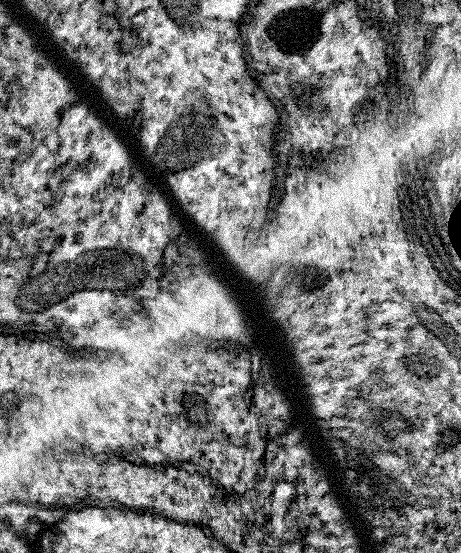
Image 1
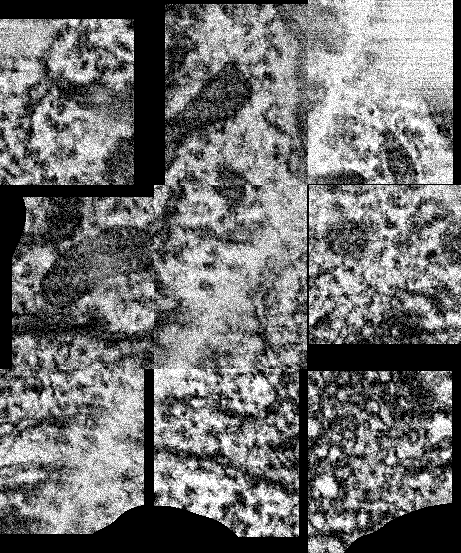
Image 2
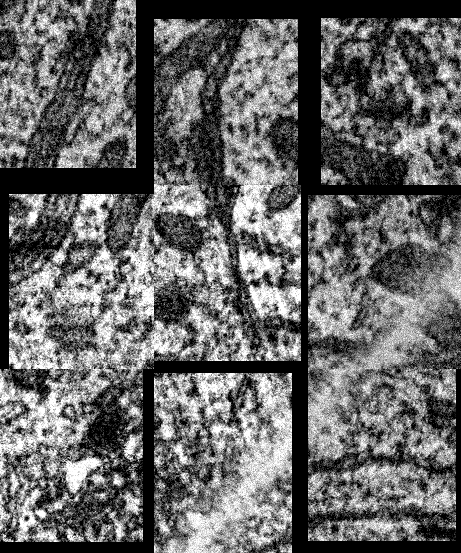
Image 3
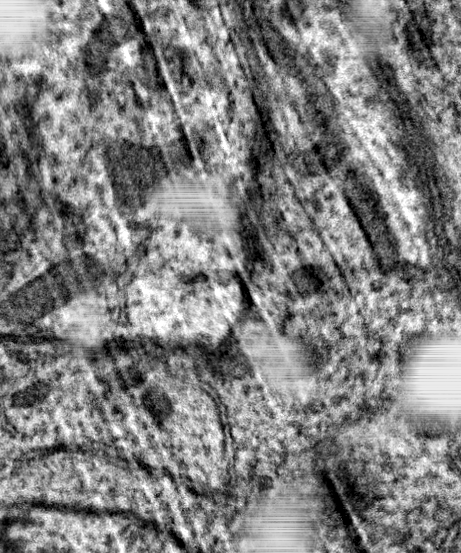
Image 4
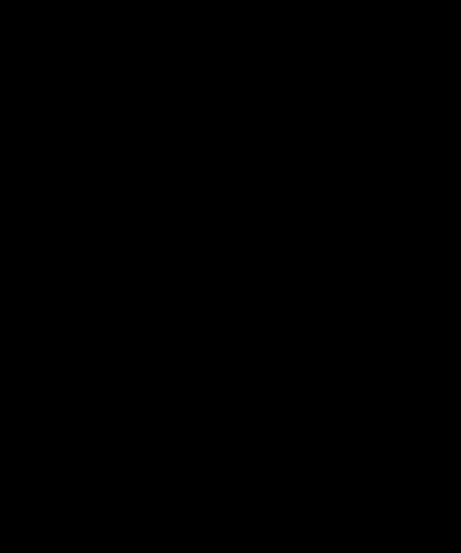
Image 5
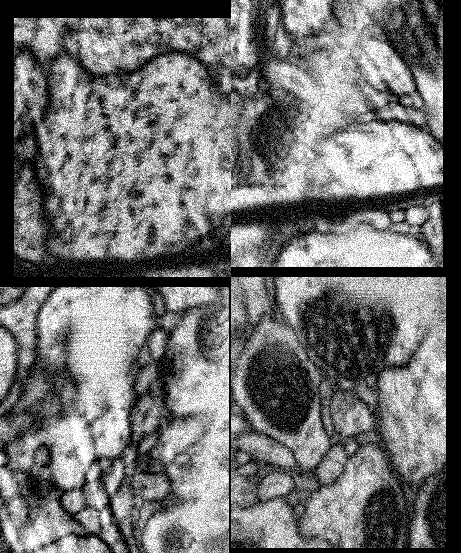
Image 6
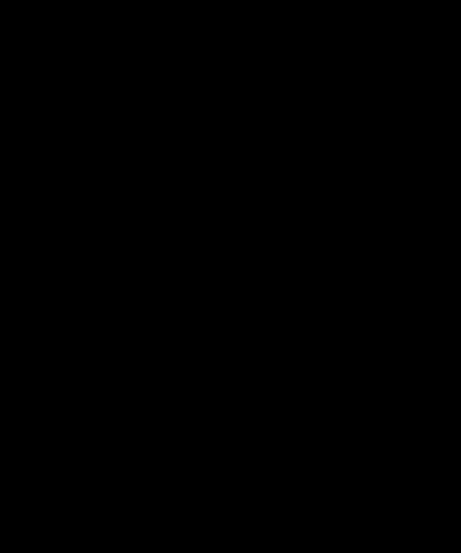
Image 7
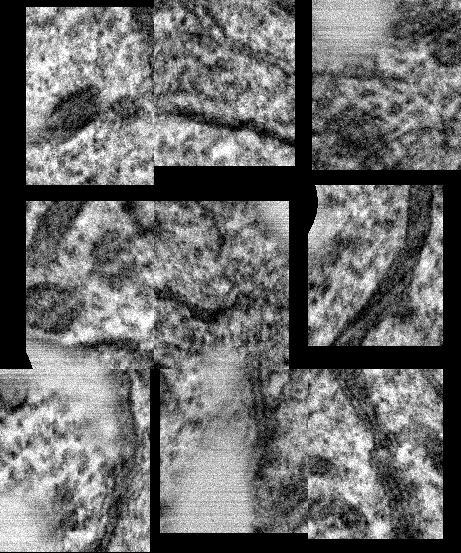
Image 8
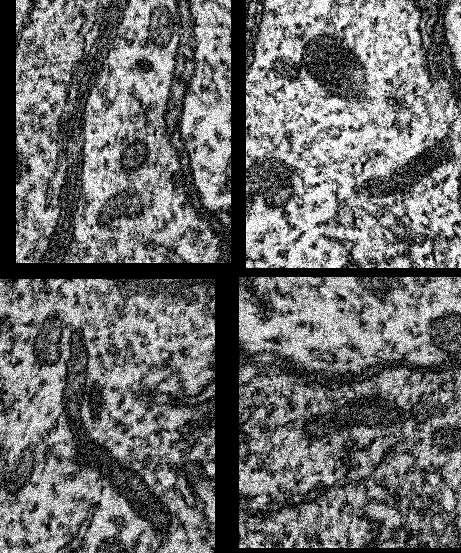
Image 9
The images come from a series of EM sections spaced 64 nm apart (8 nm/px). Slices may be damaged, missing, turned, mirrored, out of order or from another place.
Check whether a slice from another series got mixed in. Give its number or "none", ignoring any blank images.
6

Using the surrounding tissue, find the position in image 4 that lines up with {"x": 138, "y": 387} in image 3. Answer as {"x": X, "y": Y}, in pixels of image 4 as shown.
{"x": 330, "y": 440}

